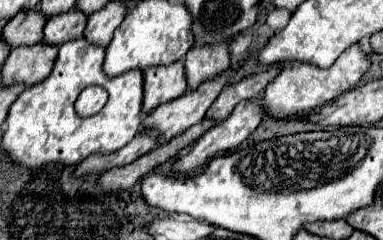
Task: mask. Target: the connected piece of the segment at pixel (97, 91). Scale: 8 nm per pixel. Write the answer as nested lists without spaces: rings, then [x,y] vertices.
[[[87,86],[77,102],[75,102],[75,110],[79,116],[93,116],[97,114],[107,102],[107,90],[101,88],[101,86]]]

